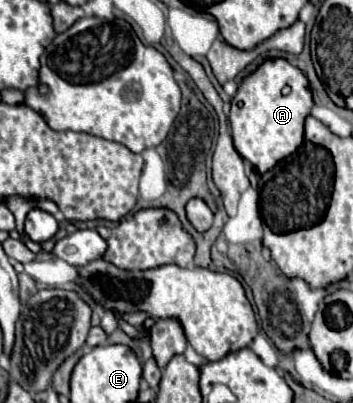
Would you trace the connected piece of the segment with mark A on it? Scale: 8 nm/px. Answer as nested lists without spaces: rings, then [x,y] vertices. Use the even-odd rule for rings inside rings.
[[[285,59],[265,61],[255,73],[245,77],[237,95],[231,101],[231,135],[237,153],[249,161],[255,171],[267,173],[281,159],[295,153],[303,143],[303,123],[311,113],[313,97],[307,77]],[[283,87],[289,87],[289,95],[283,95]]]

